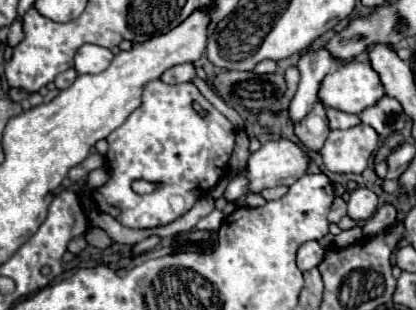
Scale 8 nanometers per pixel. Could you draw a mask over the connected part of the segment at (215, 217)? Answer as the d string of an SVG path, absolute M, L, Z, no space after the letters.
M213 210L209 216L199 220L197 228L199 230L219 230L219 226L223 224L223 218L225 218L225 214L221 210Z

